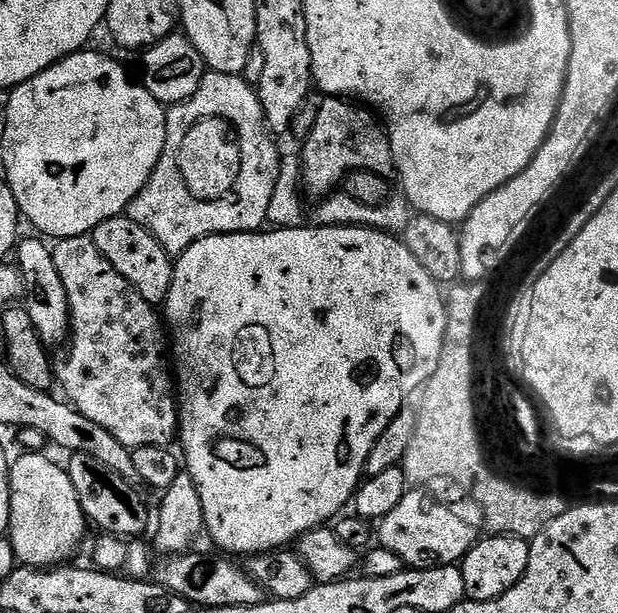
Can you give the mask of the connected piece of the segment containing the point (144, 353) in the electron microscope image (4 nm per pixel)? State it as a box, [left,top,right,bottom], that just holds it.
[53,236,180,451]

